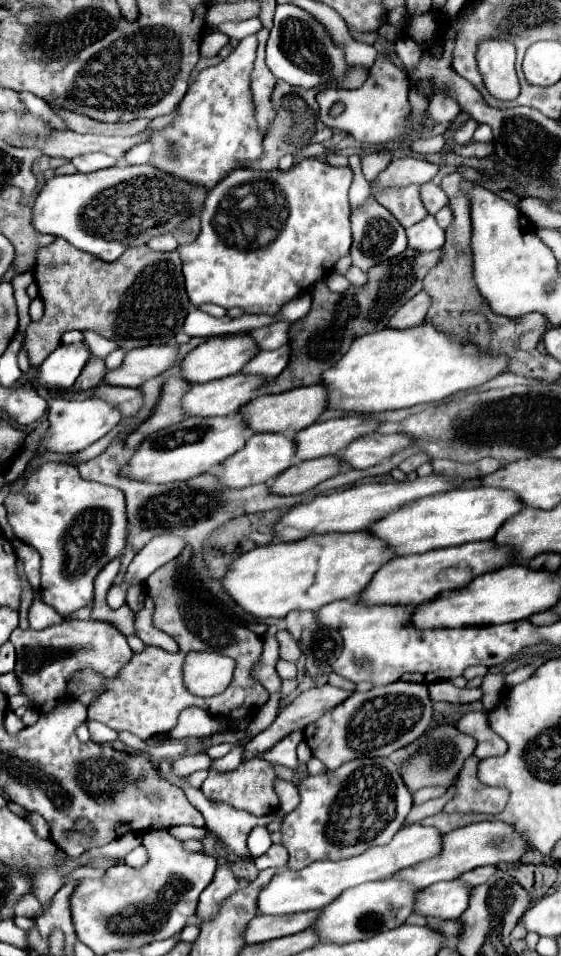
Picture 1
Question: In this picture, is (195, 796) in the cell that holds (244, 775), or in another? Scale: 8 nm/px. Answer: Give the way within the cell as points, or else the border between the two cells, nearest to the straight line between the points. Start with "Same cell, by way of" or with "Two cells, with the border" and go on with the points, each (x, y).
Two cells, with the border (200, 788), (207, 798), (229, 803), (232, 807), (240, 808), (255, 816), (263, 817), (279, 811)

